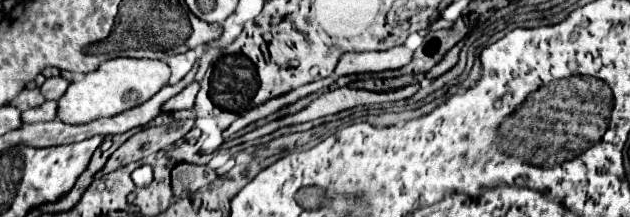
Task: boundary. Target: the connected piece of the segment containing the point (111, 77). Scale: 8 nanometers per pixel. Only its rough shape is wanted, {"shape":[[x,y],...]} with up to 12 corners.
{"shape":[[121,57],[75,79],[63,123],[113,117],[169,83],[159,59]]}

